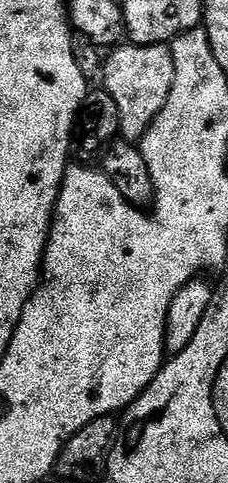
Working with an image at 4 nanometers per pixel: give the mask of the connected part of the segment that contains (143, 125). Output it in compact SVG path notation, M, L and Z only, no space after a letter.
M120 44L106 55L101 86L117 103L119 132L126 141L134 144L142 143L145 132L149 132L153 120L157 120L157 112L161 112L161 108L165 108L169 100L174 75L175 61L171 55L171 47L167 44L161 46Z

